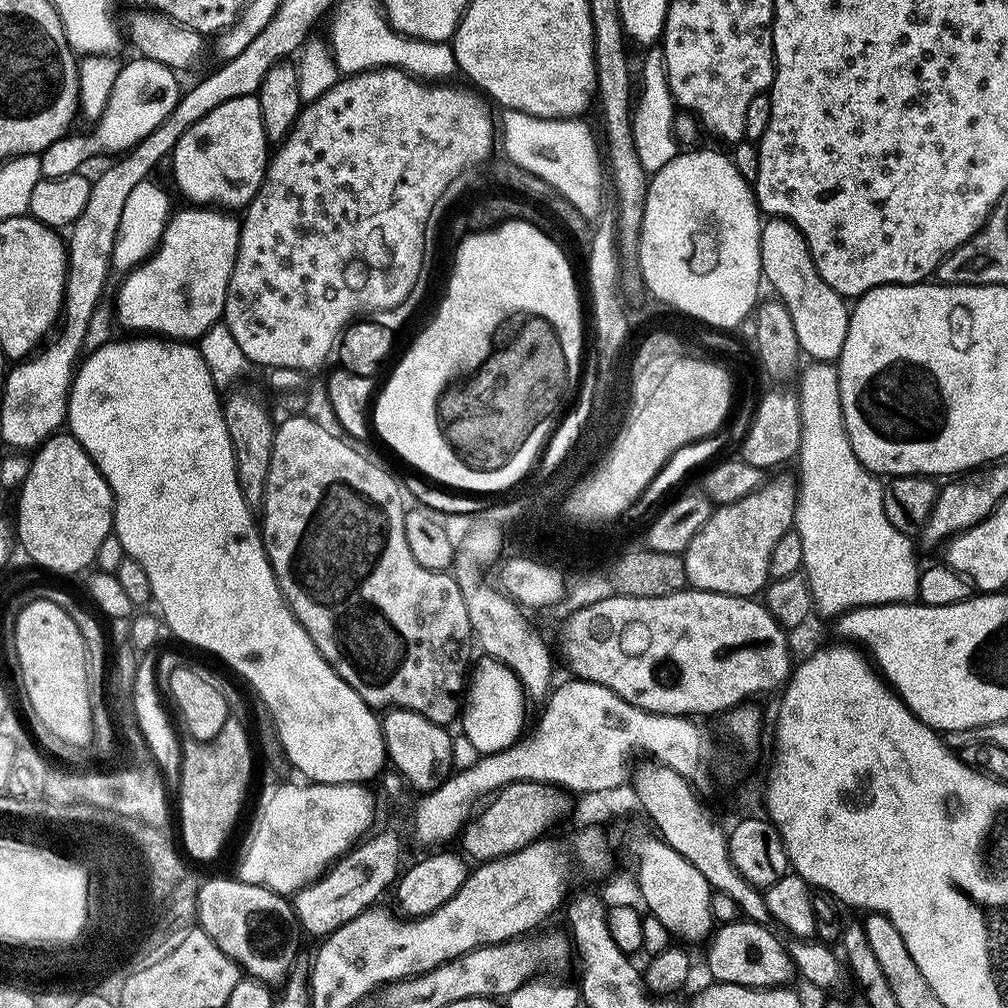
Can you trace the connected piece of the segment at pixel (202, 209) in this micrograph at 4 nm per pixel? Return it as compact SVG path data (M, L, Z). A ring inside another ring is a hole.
M188 206L185 212L177 211L172 219L168 221L162 242L154 255L146 263L140 265L139 268L133 268L131 272L123 277L124 285L120 288L120 297L116 300L116 312L114 311L115 323L119 327L121 324L128 331L125 333L128 334L147 334L152 338L163 338L177 342L198 342L214 325L221 323L224 318L224 311L226 310L226 298L230 290L230 282L232 281L232 275L238 262L238 250L240 249L240 229L242 224L237 217L235 220L232 216L235 215L231 211L217 210L207 206Z

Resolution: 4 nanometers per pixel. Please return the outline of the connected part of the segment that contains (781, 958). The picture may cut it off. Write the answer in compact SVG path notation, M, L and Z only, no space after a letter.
M735 922L717 927L707 945L707 948L709 947L708 972L713 976L711 979L718 984L733 984L743 988L771 988L791 985L793 983L791 980L797 979L798 976L796 964L792 960L785 942L783 944L771 930L771 927L751 922Z

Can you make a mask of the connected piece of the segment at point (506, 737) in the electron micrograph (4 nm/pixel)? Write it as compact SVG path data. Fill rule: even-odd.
M484 658L481 661L477 668L475 665L474 671L470 676L470 691L467 693L466 703L462 708L462 724L464 722L462 734L466 738L470 738L470 742L474 742L474 750L478 750L481 757L485 757L495 756L497 752L504 752L520 743L525 735L524 723L528 720L530 701L528 695L524 692L522 682L506 665L491 658Z

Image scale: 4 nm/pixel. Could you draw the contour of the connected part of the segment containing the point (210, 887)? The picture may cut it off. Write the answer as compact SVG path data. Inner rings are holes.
M239 878L208 880L200 888L196 908L200 911L199 927L217 944L223 954L228 955L240 967L241 972L269 986L275 986L279 980L280 984L289 979L289 973L297 965L300 956L298 954L302 932L298 927L296 911L285 897L262 886L246 885Z

